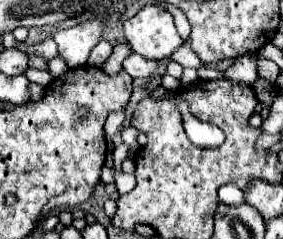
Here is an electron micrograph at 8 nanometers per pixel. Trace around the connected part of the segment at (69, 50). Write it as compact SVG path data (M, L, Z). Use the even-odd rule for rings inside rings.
M93 18L73 28L59 30L53 36L59 46L59 56L67 62L69 68L77 68L87 62L93 46L101 40L103 28L105 28L103 18Z

